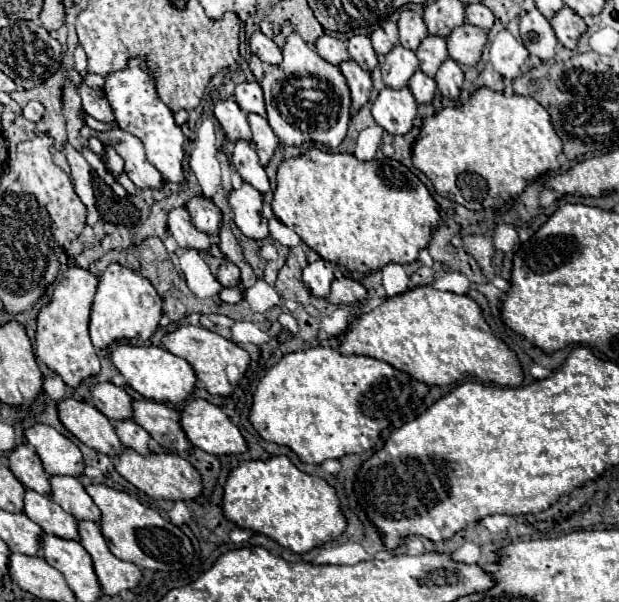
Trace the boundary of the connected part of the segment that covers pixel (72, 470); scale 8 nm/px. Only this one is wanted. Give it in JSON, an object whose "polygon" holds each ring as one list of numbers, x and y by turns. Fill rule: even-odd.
{"polygon":[[33,424,23,430,25,440,39,454,47,474,77,476,83,472,83,458,79,448,47,424]]}

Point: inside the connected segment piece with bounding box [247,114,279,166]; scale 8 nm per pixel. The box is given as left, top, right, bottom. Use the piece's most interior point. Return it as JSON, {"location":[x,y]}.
{"location":[265,141]}

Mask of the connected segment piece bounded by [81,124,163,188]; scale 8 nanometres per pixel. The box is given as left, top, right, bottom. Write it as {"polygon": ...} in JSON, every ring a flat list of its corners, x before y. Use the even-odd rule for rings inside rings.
{"polygon":[[87,124,81,128,81,136,85,140,99,138,103,146,117,148,117,154,125,160,125,174,133,180,137,188,159,188,163,184,161,172,145,158,143,144,137,136,131,132,125,132,121,128,109,128,109,130,93,130]]}

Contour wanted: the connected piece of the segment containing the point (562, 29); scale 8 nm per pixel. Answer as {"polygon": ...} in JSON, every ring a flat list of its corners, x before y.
{"polygon":[[563,6,553,18,551,18,551,26,553,26,553,30,555,30,555,34,557,34,557,40,565,46,565,48,571,48,571,50,575,50,575,46,577,46,577,40,579,40,579,36,585,32,585,22,583,22,583,18,575,12,575,10,571,10,569,6]]}

